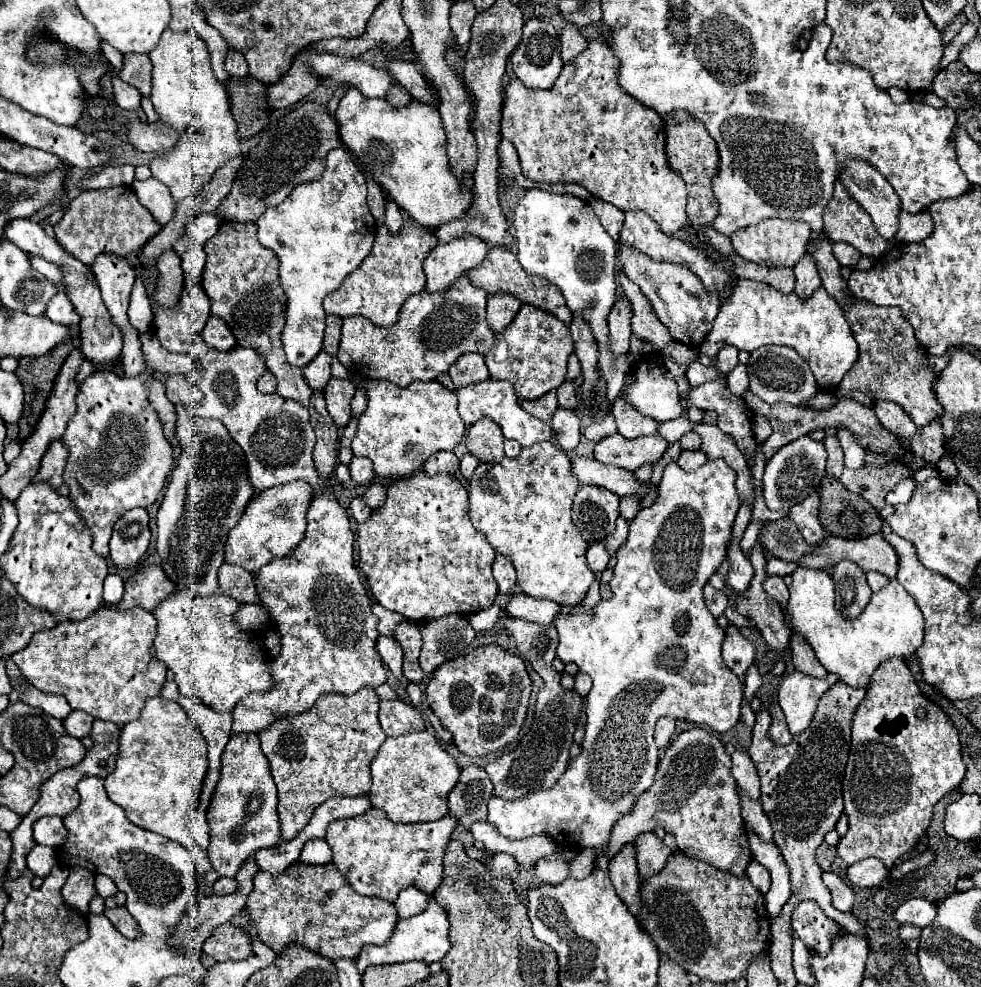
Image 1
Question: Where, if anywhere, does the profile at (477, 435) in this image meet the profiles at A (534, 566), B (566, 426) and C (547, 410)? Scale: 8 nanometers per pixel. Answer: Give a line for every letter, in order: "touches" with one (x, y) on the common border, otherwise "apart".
A: touches (494, 462)
B: apart
C: apart

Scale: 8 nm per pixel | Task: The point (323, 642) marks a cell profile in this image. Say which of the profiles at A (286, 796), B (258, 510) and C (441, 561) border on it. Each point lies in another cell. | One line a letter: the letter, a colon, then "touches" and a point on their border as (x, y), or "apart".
A: touches (315, 703)
B: touches (298, 542)
C: touches (365, 583)

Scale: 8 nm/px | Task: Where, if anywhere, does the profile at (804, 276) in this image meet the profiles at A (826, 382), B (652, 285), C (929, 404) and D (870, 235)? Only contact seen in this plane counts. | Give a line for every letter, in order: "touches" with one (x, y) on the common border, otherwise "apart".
A: touches (806, 298)
B: apart
C: touches (816, 267)
D: apart

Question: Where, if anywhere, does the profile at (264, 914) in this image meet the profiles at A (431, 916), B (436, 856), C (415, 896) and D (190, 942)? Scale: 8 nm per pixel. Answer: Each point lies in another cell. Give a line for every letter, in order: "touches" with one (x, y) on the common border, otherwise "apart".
A: touches (376, 944)
B: touches (357, 891)
C: touches (396, 910)
D: touches (250, 890)

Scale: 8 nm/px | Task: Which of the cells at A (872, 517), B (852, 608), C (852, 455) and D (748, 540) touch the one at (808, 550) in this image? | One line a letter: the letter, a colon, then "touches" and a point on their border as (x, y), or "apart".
A: touches (851, 539)
B: touches (850, 561)
C: apart
D: touches (760, 532)

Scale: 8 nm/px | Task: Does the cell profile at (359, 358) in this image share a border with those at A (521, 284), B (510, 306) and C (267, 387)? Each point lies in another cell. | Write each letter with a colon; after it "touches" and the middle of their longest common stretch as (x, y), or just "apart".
A: touches (475, 285)
B: touches (486, 318)
C: apart

